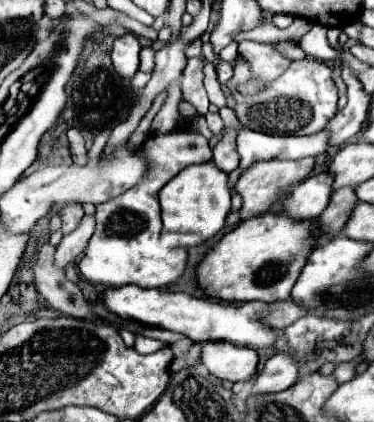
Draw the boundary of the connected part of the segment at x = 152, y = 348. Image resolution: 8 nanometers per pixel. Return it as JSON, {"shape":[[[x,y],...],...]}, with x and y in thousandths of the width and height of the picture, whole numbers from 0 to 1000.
{"shape":[[[372,794],[366,808],[361,808],[361,832],[377,836],[377,841],[414,836],[414,832],[425,832],[425,827],[436,827],[436,822],[447,822],[447,813],[414,808],[414,803],[393,803],[393,799],[377,799],[377,794]]]}

